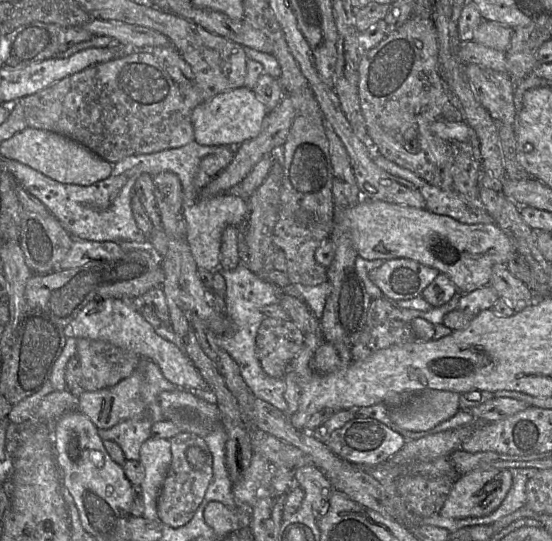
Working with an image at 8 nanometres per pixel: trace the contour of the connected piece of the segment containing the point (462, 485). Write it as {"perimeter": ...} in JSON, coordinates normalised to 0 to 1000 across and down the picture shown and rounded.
{"perimeter":[[[862,867],[833,878],[797,952],[821,959],[882,954],[908,933],[926,898],[920,867]]]}

